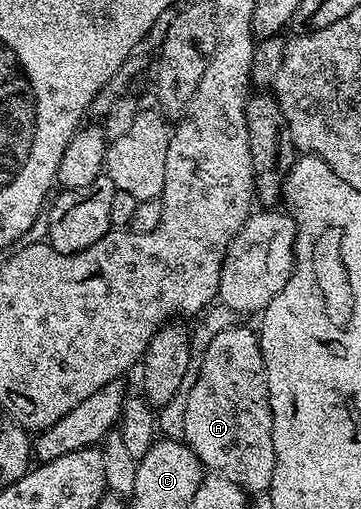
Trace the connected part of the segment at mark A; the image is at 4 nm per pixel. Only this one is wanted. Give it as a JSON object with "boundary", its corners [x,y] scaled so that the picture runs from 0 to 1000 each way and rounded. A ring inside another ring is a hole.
{"boundary":[[[676,639],[618,648],[584,670],[548,719],[554,731],[515,794],[507,868],[587,933],[648,945],[681,969],[740,967],[765,892],[717,656]]]}

